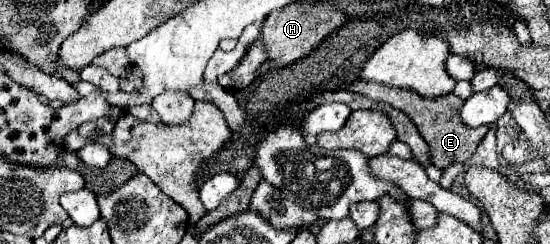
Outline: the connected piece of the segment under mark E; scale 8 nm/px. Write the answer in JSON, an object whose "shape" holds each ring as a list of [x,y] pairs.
{"shape":[[[354,81],[350,87],[350,91],[362,93],[366,97],[372,97],[376,101],[384,101],[392,107],[396,107],[398,111],[406,113],[410,117],[410,121],[418,127],[418,133],[424,137],[424,141],[430,147],[430,155],[432,155],[432,165],[436,165],[438,169],[446,169],[452,163],[464,163],[472,157],[472,153],[476,151],[480,139],[486,135],[488,127],[476,127],[470,129],[460,121],[460,107],[464,105],[462,99],[450,95],[442,95],[436,99],[422,99],[420,95],[406,91],[406,89],[394,89],[394,87],[386,87],[386,85],[378,85],[378,83],[366,83],[366,81]]]}

